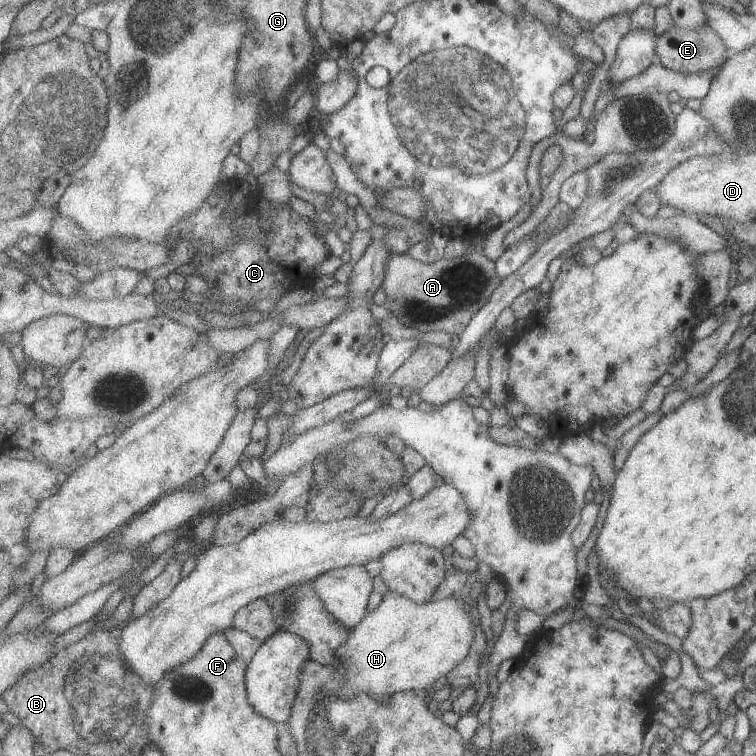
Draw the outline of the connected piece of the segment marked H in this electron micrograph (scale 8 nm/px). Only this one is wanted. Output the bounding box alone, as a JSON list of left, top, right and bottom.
[335,590,475,700]

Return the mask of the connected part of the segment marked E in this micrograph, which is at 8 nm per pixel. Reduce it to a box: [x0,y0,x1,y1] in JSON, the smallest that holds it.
[655,24,729,73]

